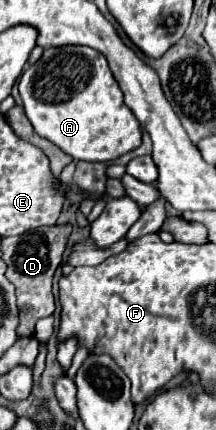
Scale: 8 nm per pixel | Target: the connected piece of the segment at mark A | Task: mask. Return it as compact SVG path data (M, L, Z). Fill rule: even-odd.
M63 46L63 48L47 48L43 56L31 64L19 80L19 94L23 100L25 114L33 126L33 130L61 148L65 154L73 156L73 160L83 162L111 162L141 144L141 128L135 114L125 106L121 88L113 78L105 56L95 54L91 58L91 48L85 46Z

